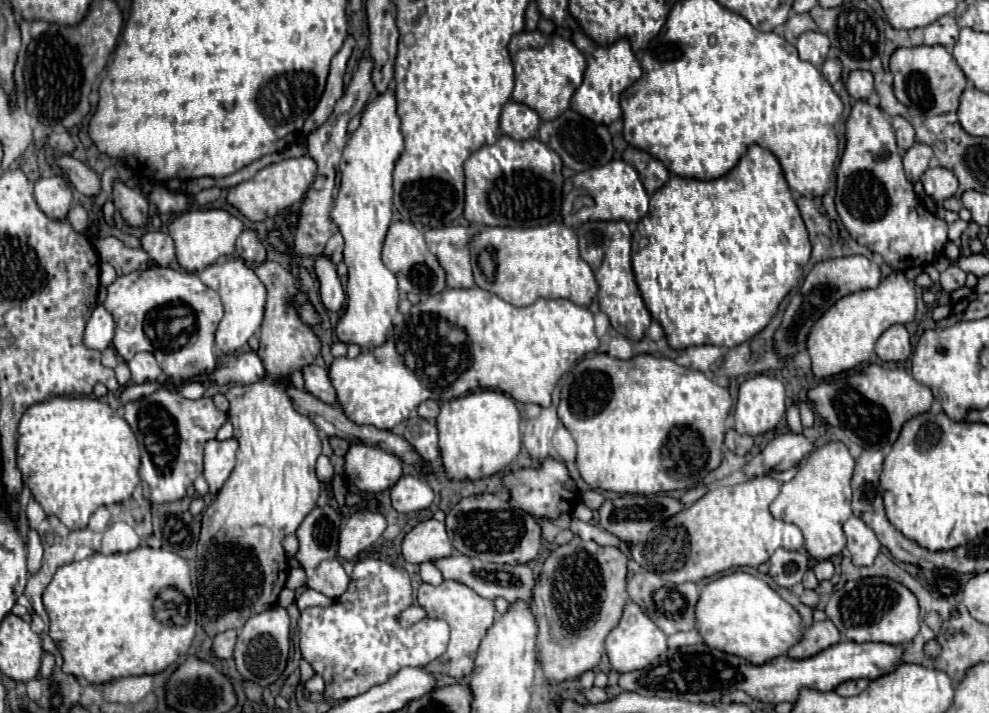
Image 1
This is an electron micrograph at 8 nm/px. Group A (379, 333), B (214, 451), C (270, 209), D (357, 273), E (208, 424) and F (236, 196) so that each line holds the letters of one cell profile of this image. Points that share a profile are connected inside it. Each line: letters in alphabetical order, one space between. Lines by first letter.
A D
B
C F
E

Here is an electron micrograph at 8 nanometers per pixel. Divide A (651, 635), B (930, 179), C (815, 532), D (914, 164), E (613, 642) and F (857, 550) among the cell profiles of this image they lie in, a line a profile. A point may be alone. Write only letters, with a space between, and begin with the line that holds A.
A E
B
C
D
F

